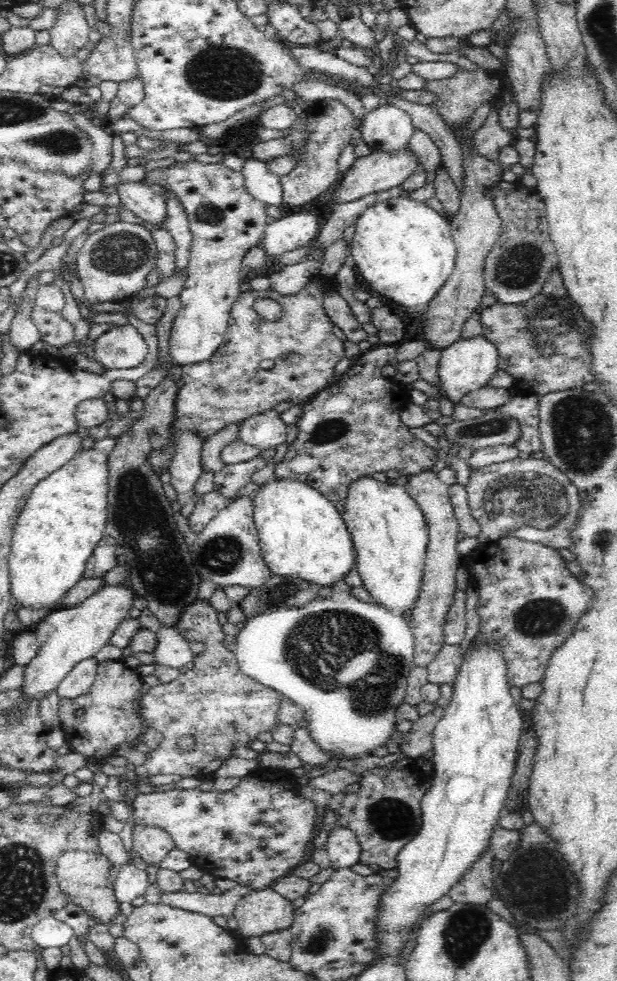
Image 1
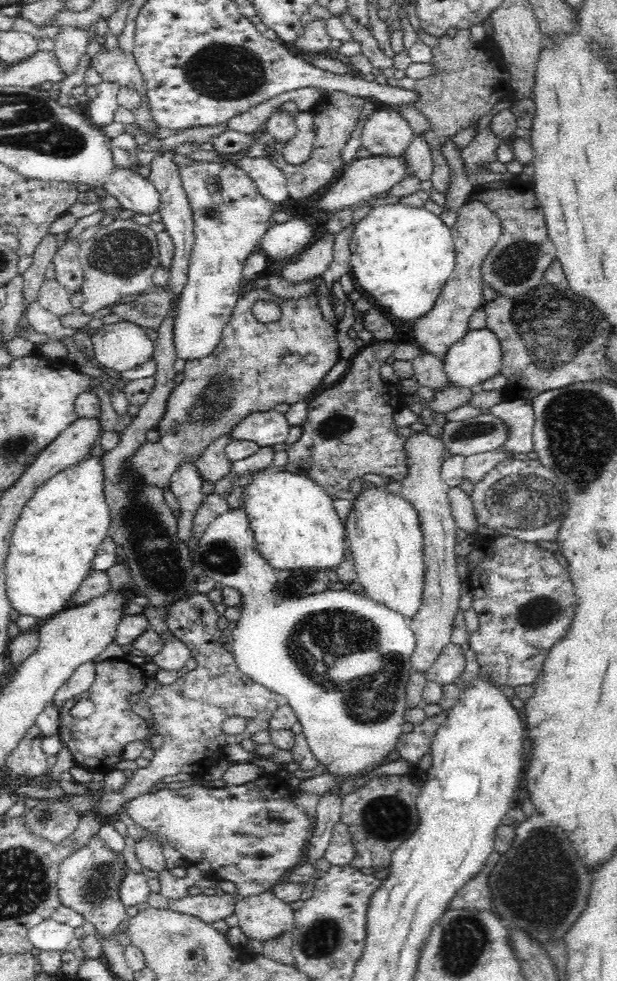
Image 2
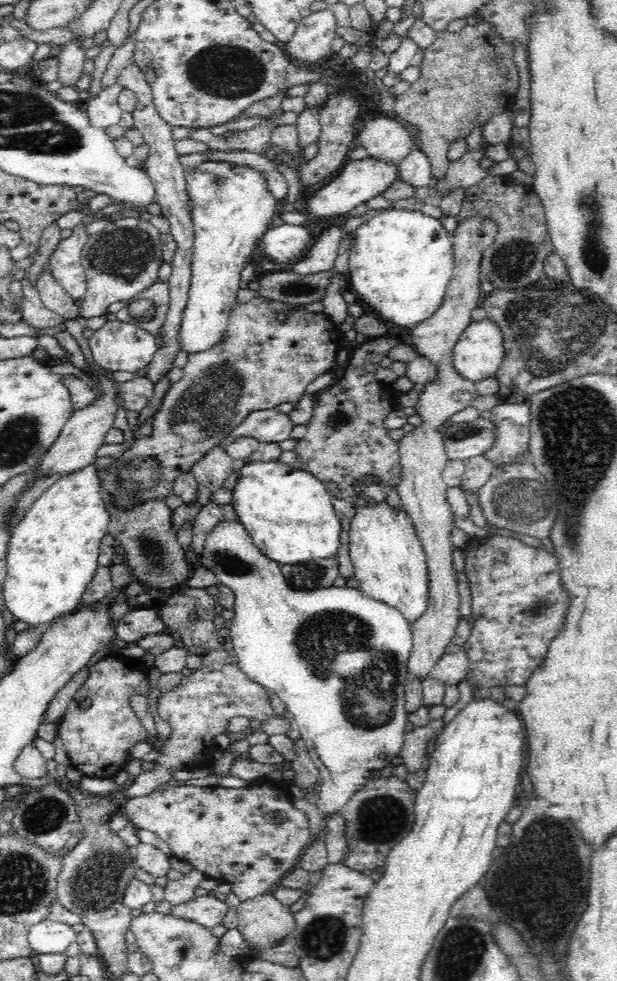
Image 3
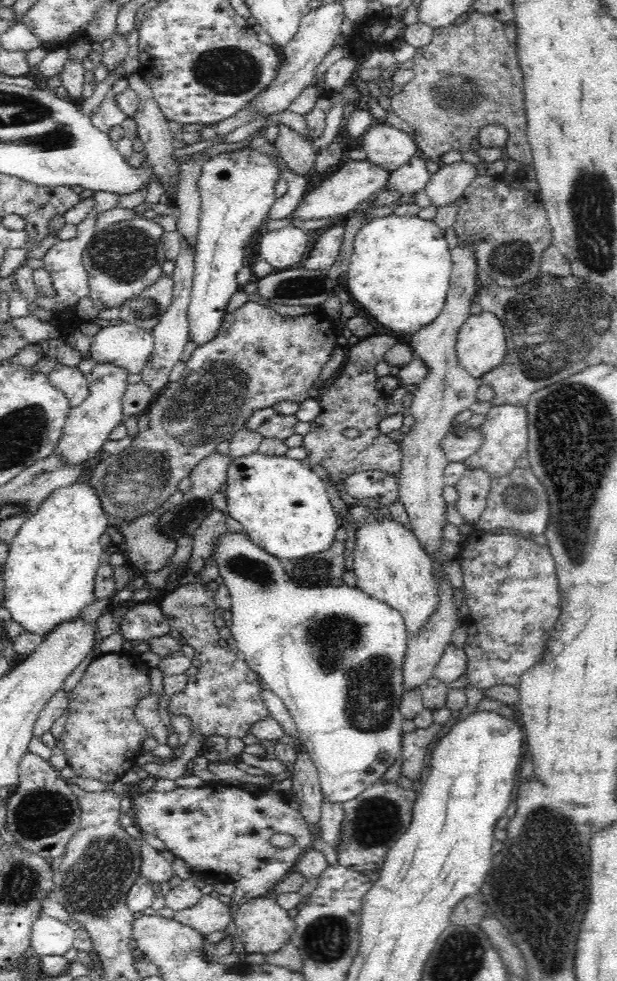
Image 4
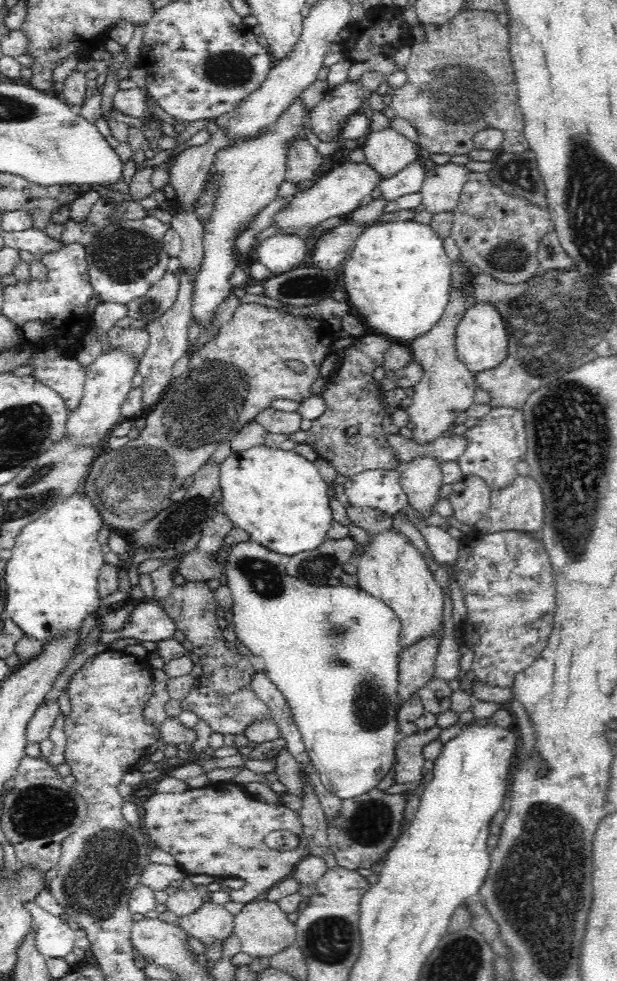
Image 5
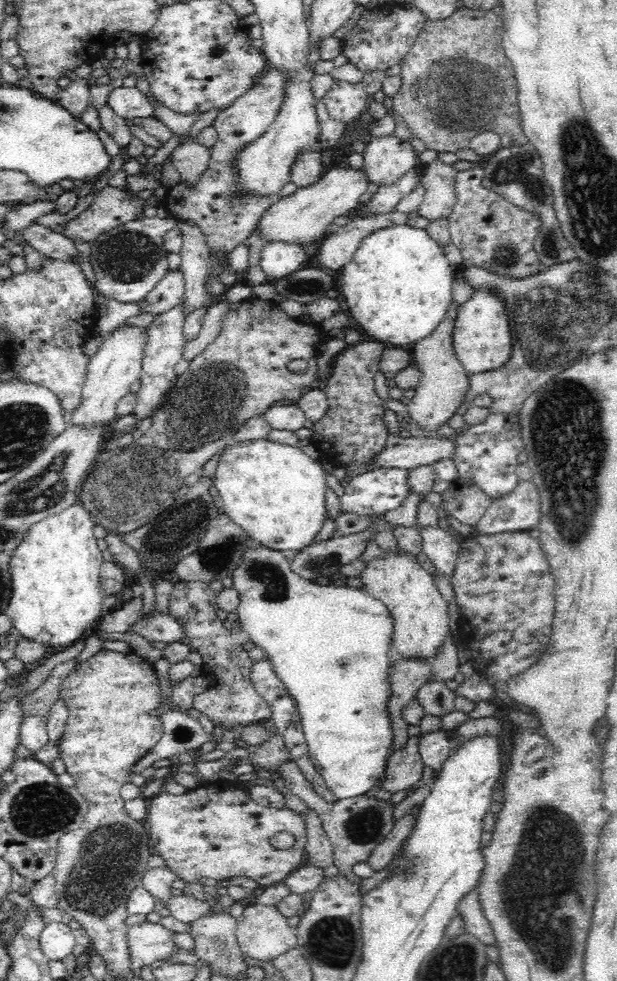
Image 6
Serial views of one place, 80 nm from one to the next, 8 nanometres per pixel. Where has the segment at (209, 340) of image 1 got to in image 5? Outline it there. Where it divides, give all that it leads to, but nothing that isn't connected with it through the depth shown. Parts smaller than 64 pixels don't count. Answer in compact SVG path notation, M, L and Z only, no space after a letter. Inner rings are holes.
M298 95L287 110L272 124L269 131L254 140L240 141L236 145L220 149L206 177L206 187L218 187L218 198L214 212L206 220L202 237L202 258L197 266L197 280L194 284L194 306L191 312L200 320L202 326L212 322L216 308L230 294L232 286L228 282L230 272L238 266L236 242L240 232L248 228L247 224L278 198L280 184L286 181L286 148L292 138L304 138L304 128L309 127L310 110L302 103Z

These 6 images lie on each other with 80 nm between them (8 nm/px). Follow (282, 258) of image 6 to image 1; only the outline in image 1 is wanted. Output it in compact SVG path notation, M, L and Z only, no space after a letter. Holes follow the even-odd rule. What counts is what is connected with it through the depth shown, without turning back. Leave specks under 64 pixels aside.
M298 211L272 221L261 239L261 247L267 256L280 256L284 252L310 244L320 232L316 215Z

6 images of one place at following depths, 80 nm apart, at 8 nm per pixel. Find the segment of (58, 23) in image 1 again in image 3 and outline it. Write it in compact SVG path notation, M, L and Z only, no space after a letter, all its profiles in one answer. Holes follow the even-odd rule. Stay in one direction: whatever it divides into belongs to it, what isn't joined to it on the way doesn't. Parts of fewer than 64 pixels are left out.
M78 36L62 45L61 51L57 56L59 71L57 80L63 86L74 88L84 75L82 68L84 62L86 62L86 56L84 55L84 49L81 47L82 39L82 37Z

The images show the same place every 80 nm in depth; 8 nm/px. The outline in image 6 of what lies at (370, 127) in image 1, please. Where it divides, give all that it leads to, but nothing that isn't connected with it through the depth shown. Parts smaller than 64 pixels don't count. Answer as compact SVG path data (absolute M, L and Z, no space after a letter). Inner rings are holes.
M392 132L384 136L372 137L362 154L364 160L362 169L367 172L367 179L374 182L376 186L394 184L396 180L400 180L400 176L404 176L406 172L410 172L412 168L418 166L417 154L418 152L408 141L401 141Z

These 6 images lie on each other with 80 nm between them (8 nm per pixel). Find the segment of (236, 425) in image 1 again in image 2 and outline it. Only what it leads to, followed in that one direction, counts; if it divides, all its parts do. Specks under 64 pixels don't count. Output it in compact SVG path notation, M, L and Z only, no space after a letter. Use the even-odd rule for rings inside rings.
M231 432L218 436L200 452L194 463L203 480L215 484L216 480L224 478L230 472L233 462L226 457L225 448L231 440Z

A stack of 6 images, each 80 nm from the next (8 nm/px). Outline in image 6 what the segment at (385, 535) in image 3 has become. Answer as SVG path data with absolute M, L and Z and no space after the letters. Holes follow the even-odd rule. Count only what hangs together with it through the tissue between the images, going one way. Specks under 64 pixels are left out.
M406 551L400 556L388 552L384 560L370 560L359 577L363 589L387 605L391 612L394 627L390 648L392 656L433 659L450 632L447 601L437 588L435 578L414 560L417 559L406 554Z

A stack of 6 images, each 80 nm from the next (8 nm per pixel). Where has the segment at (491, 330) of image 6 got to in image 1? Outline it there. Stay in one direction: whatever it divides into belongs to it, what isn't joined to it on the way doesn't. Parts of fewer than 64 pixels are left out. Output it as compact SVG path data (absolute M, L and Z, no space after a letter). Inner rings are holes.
M478 335L470 340L458 340L441 352L441 360L437 365L441 386L453 404L458 404L461 398L469 392L487 386L488 381L498 368L497 348L484 335Z

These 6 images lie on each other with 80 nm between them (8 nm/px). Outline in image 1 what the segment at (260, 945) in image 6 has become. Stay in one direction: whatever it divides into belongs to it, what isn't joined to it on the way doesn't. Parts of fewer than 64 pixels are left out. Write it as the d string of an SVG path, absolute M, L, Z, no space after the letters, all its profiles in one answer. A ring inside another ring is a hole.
M267 887L265 890L246 894L233 912L238 927L234 931L244 940L264 936L290 928L295 909L292 902Z

